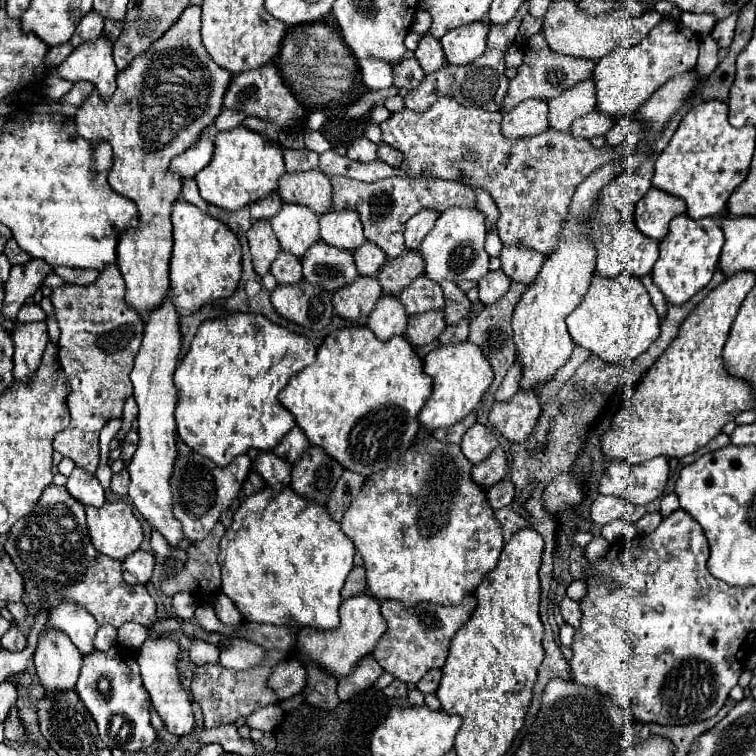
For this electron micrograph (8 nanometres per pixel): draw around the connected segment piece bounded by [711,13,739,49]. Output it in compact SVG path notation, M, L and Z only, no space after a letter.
M733 13L729 17L725 17L723 21L719 21L711 33L711 37L717 41L717 45L721 49L727 49L731 45L731 39L733 39L733 31L735 31L735 23L737 23L739 15Z

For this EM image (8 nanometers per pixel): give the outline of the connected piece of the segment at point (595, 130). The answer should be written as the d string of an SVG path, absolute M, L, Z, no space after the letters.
M593 109L589 111L587 115L575 119L571 123L571 133L573 135L579 135L583 139L591 139L591 137L597 137L597 135L605 135L605 131L609 131L609 127L613 127L613 117L611 115L601 115L599 109Z

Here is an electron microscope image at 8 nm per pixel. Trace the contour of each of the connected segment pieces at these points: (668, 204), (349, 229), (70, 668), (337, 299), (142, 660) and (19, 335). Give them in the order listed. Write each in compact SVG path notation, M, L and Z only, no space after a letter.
M651 187L637 203L635 225L647 237L661 241L667 235L669 221L681 213L685 213L685 201L681 197L673 197L657 187Z
M331 209L319 217L321 239L329 245L355 251L365 241L361 219L355 209Z
M49 621L39 633L35 649L35 671L45 691L73 689L79 677L79 651L71 639Z
M357 275L353 283L333 293L333 305L341 317L359 319L359 317L367 317L373 311L379 297L381 297L379 281L375 277Z
M147 639L141 645L141 649L137 651L137 663L139 663L139 669L141 669L143 685L145 685L147 693L151 695L151 701L153 701L159 717L163 719L167 731L173 733L175 737L183 737L183 735L189 735L193 731L191 697L181 687L179 677L177 677L175 661L179 659L179 653L181 653L179 645L169 641L169 639Z
M17 323L11 331L15 355L13 355L13 375L21 381L29 379L31 373L39 367L41 355L49 343L47 337L47 323Z

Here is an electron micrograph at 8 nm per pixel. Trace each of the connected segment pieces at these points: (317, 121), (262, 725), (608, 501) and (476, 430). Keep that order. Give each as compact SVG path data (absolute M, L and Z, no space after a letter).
M311 111L307 115L307 119L305 119L305 125L309 129L313 129L313 131L319 131L319 129L323 129L327 125L327 115L321 113L321 111Z
M269 705L269 707L263 707L259 709L257 713L251 713L247 717L247 725L251 729L261 729L261 731L273 731L277 727L277 723L281 721L283 717L283 711L279 705Z
M599 495L591 505L591 519L597 525L607 525L613 519L625 517L625 513L633 511L635 507L623 499L615 499L611 495Z
M475 423L471 429L467 429L467 433L463 435L463 441L461 441L461 449L471 463L479 463L479 461L487 459L487 455L497 445L499 445L497 435L481 423Z

